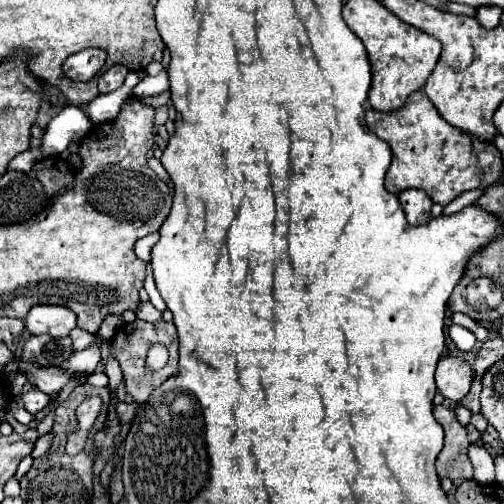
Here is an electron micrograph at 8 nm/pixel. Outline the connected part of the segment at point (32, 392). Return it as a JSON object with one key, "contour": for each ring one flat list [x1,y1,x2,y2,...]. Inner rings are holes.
{"contour":[[37,387,29,389,21,399,23,399,23,403,25,403,25,409,27,409,31,415,35,415,37,411,41,411,41,409,43,409,45,405,49,405,49,401,51,401,51,397,45,395,45,393,41,393]]}

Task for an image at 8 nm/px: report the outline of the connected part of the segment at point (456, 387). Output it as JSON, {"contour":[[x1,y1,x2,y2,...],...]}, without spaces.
{"contour":[[445,355,437,365,437,373,435,373,437,391,455,403,469,393,471,379,473,379,473,371,469,363,459,357]]}

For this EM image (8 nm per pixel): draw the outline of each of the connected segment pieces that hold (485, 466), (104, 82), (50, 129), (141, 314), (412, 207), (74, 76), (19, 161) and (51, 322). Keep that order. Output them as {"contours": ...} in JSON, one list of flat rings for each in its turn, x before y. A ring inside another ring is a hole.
{"contours":[[[471,445,469,459,471,459,473,471,475,471,473,479,479,485,493,485,495,483,495,467,493,467,493,457,487,453,487,449]],[[113,65,109,71,99,75,99,79,97,79,99,93,109,93,109,91,119,89,125,81,125,75,127,75,127,69,123,65]],[[67,105,45,129,41,139,43,155,61,155,71,143,79,143,87,137,91,129,91,121,83,113,83,109]],[[149,301,147,303,139,303,139,311,137,311,137,317,143,319,143,321,149,321,149,323,155,323,161,319,161,311,157,311]],[[407,189,397,195,401,199,401,207,405,211,409,225,425,225,431,219,431,197,419,189]],[[85,49,67,57,63,73,71,81,89,81,105,63,105,53,101,49]],[[27,149,25,153,21,153,21,155,17,155,9,165,7,165,7,171,11,171,11,169,15,169,15,171,23,171,23,173,27,173,31,167,33,167,33,163,39,159,39,151,33,151,33,149]],[[35,305,29,315,25,317,25,327,31,335,51,335,51,337,67,337,71,329,75,327,75,313,71,309,65,309,63,305]]]}

